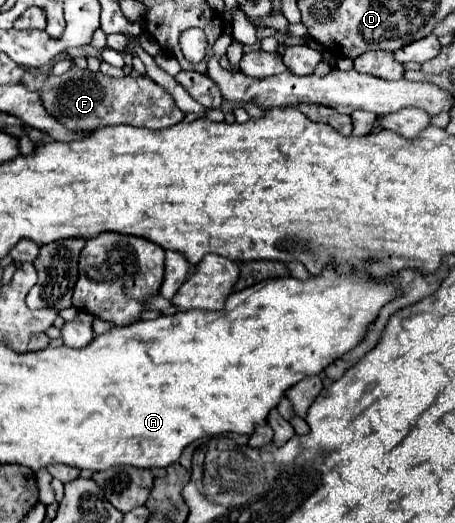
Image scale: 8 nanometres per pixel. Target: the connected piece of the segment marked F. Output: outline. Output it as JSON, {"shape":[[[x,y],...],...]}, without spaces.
{"shape":[[[72,65],[60,77],[24,71],[20,83],[28,85],[30,89],[42,91],[44,107],[48,109],[48,113],[58,117],[64,125],[68,125],[68,129],[92,131],[118,123],[148,129],[164,129],[184,119],[184,113],[176,107],[172,95],[164,87],[154,83],[148,75],[128,75],[122,79],[112,79],[104,73],[92,73],[88,69],[78,69],[76,65]]]}

